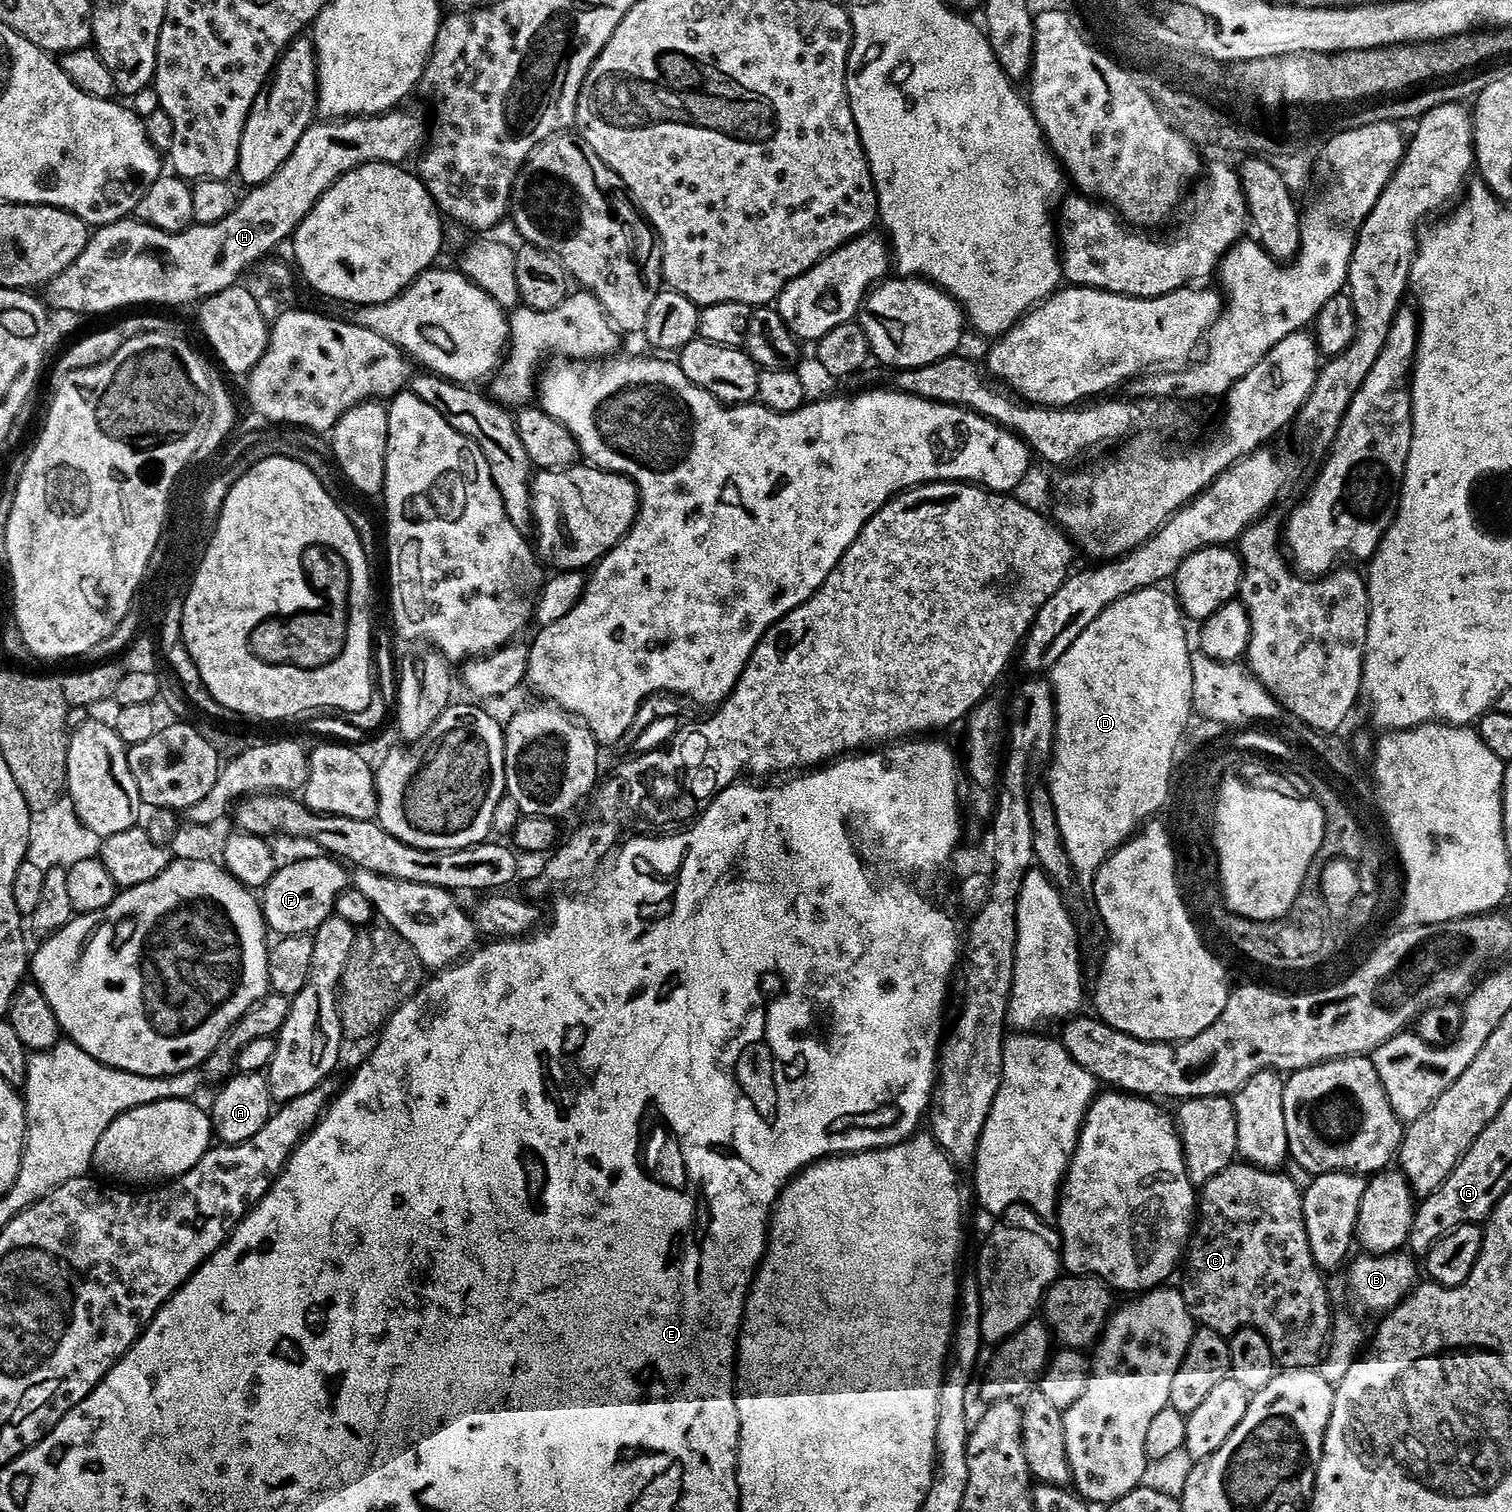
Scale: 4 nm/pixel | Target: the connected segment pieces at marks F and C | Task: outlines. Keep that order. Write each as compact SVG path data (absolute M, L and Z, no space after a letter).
M324 854L317 857L317 860L300 860L285 868L284 865L277 867L274 878L262 890L264 923L277 932L277 937L313 934L320 924L334 916L337 898L349 891L349 869L335 858Z
M1233 1162L1226 1170L1222 1170L1222 1174L1218 1174L1214 1178L1210 1178L1210 1182L1206 1182L1202 1185L1198 1192L1198 1219L1194 1224L1194 1231L1186 1245L1186 1255L1182 1260L1182 1272L1184 1268L1184 1281L1178 1284L1178 1287L1181 1292L1184 1294L1184 1301L1186 1302L1186 1306L1190 1310L1190 1314L1192 1315L1193 1321L1197 1325L1203 1326L1205 1328L1209 1328L1210 1330L1214 1330L1215 1332L1221 1334L1233 1334L1239 1331L1242 1328L1254 1328L1264 1336L1265 1340L1268 1342L1269 1347L1271 1348L1272 1356L1275 1361L1283 1368L1311 1368L1317 1367L1321 1358L1323 1357L1330 1333L1331 1326L1334 1322L1333 1313L1330 1314L1326 1305L1320 1301L1320 1284L1316 1281L1316 1274L1318 1274L1318 1268L1316 1262L1312 1258L1311 1246L1310 1242L1307 1240L1307 1234L1304 1232L1304 1218L1303 1218L1303 1200L1304 1197L1302 1195L1301 1189L1296 1189L1296 1184L1291 1180L1288 1176L1283 1176L1285 1173L1280 1170L1269 1170L1267 1168L1258 1168L1255 1164L1249 1164L1247 1162Z

